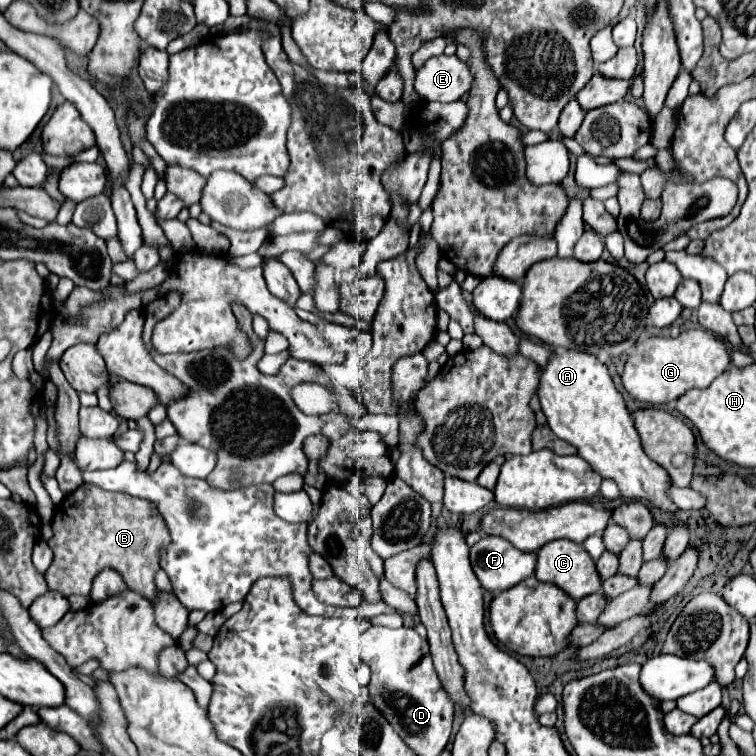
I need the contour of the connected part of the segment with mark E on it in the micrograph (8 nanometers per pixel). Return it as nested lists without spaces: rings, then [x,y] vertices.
[[[434,56],[416,70],[414,88],[422,102],[454,102],[472,86],[470,66],[458,56]]]

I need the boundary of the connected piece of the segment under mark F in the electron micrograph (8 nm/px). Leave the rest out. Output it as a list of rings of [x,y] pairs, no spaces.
[[[484,536],[470,548],[470,562],[482,588],[497,594],[534,574],[536,554],[520,552],[502,538]]]

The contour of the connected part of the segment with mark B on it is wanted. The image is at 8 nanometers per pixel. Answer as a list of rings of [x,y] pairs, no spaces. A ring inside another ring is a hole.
[[[84,482],[56,506],[52,528],[54,536],[48,544],[54,552],[54,562],[44,574],[50,590],[66,596],[88,596],[92,578],[104,566],[112,566],[122,574],[128,588],[148,600],[156,596],[154,574],[160,570],[160,550],[168,546],[168,528],[150,502],[122,492],[106,492]]]

